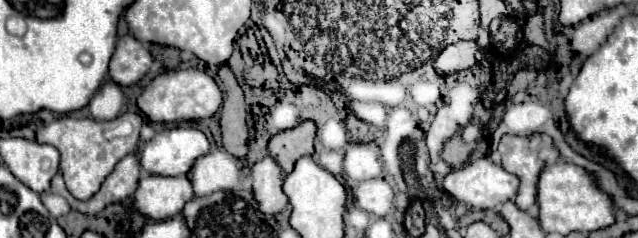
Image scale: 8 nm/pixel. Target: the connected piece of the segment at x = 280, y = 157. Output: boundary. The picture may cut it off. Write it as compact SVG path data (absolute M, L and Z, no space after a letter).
M304 121L294 129L274 135L268 143L268 151L278 161L284 173L292 173L292 167L300 157L314 153L314 137L316 123Z

